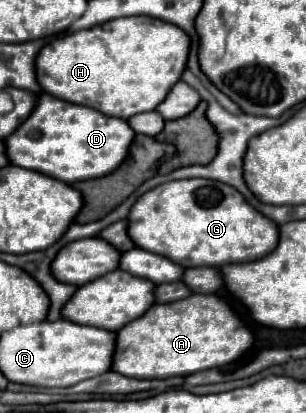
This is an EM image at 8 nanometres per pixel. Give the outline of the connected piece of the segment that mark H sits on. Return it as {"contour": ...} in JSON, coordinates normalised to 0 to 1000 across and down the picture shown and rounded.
{"contour":[[[418,39],[157,102],[118,136],[118,189],[137,218],[176,237],[418,291],[529,247],[608,165],[614,121],[621,92],[569,58]]]}

